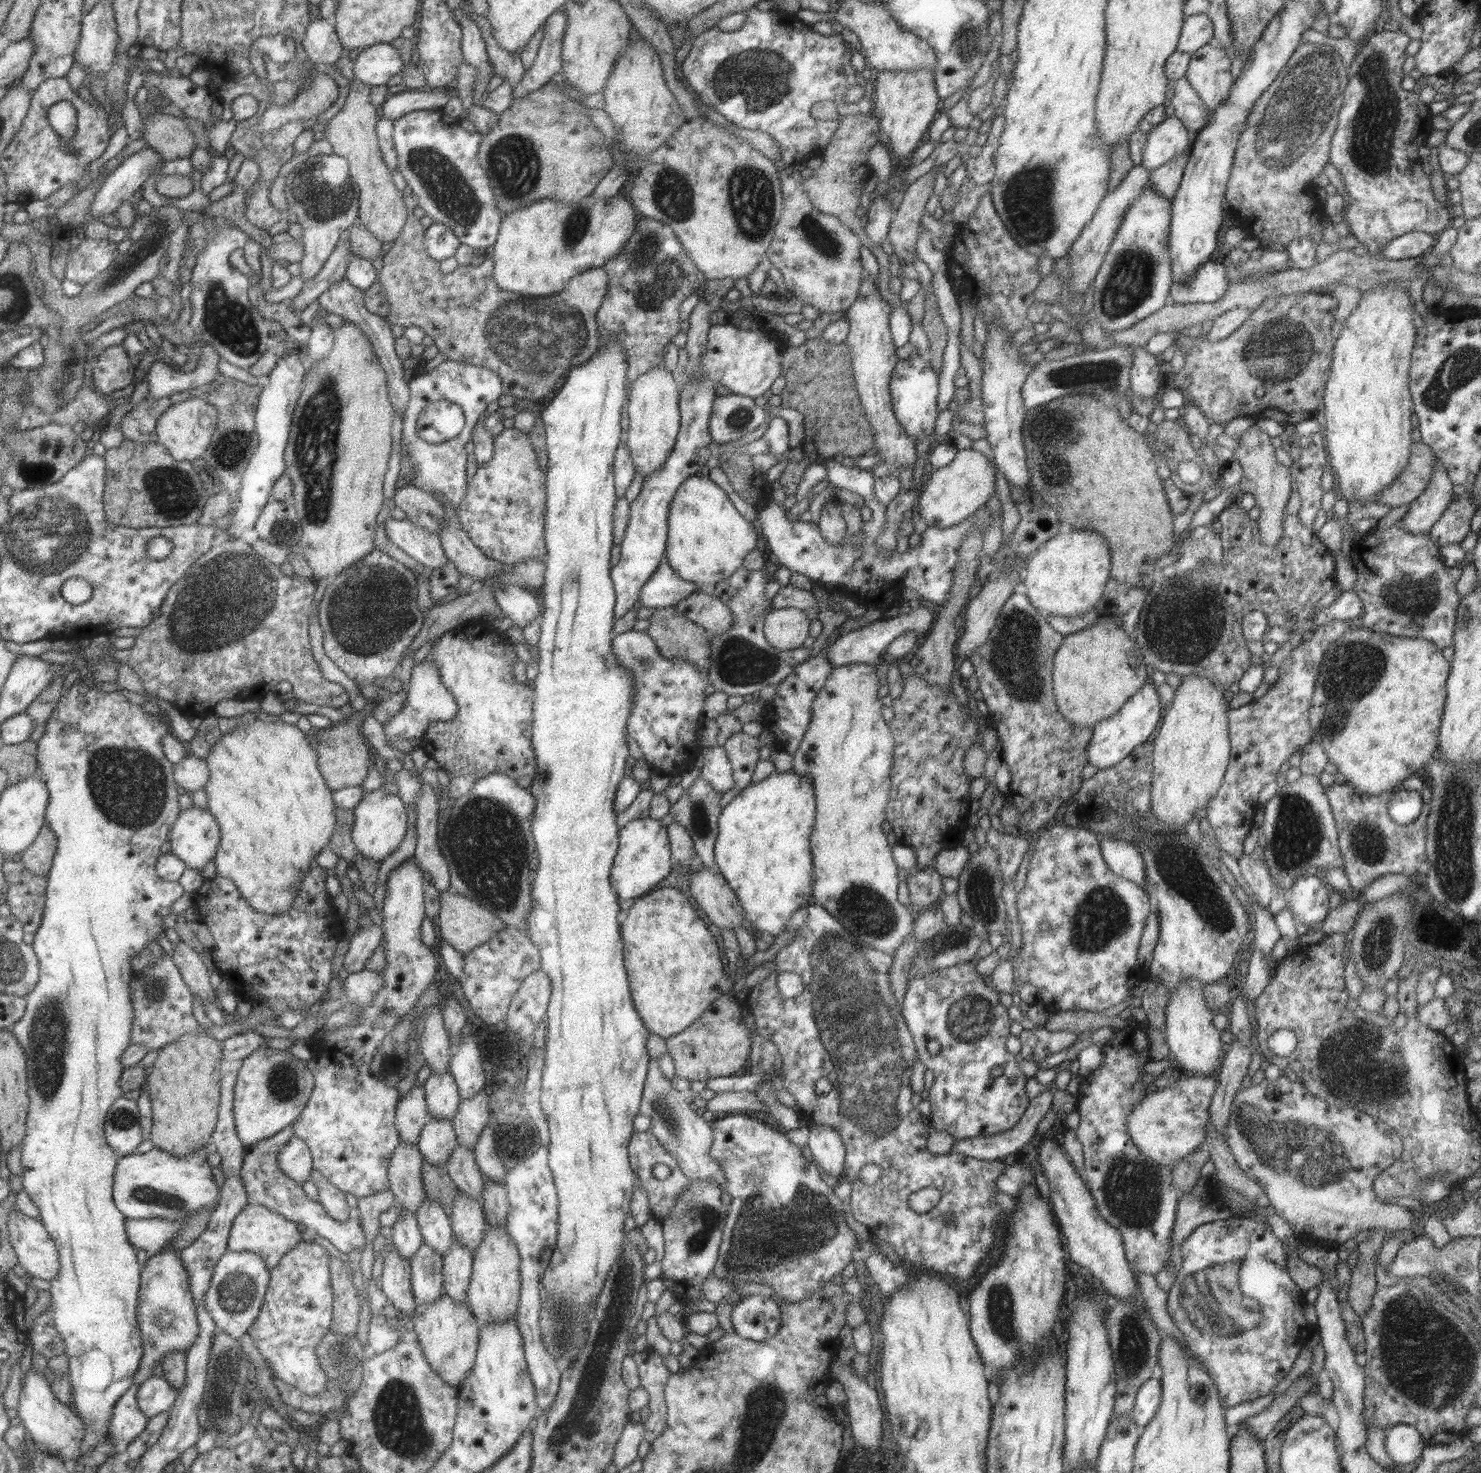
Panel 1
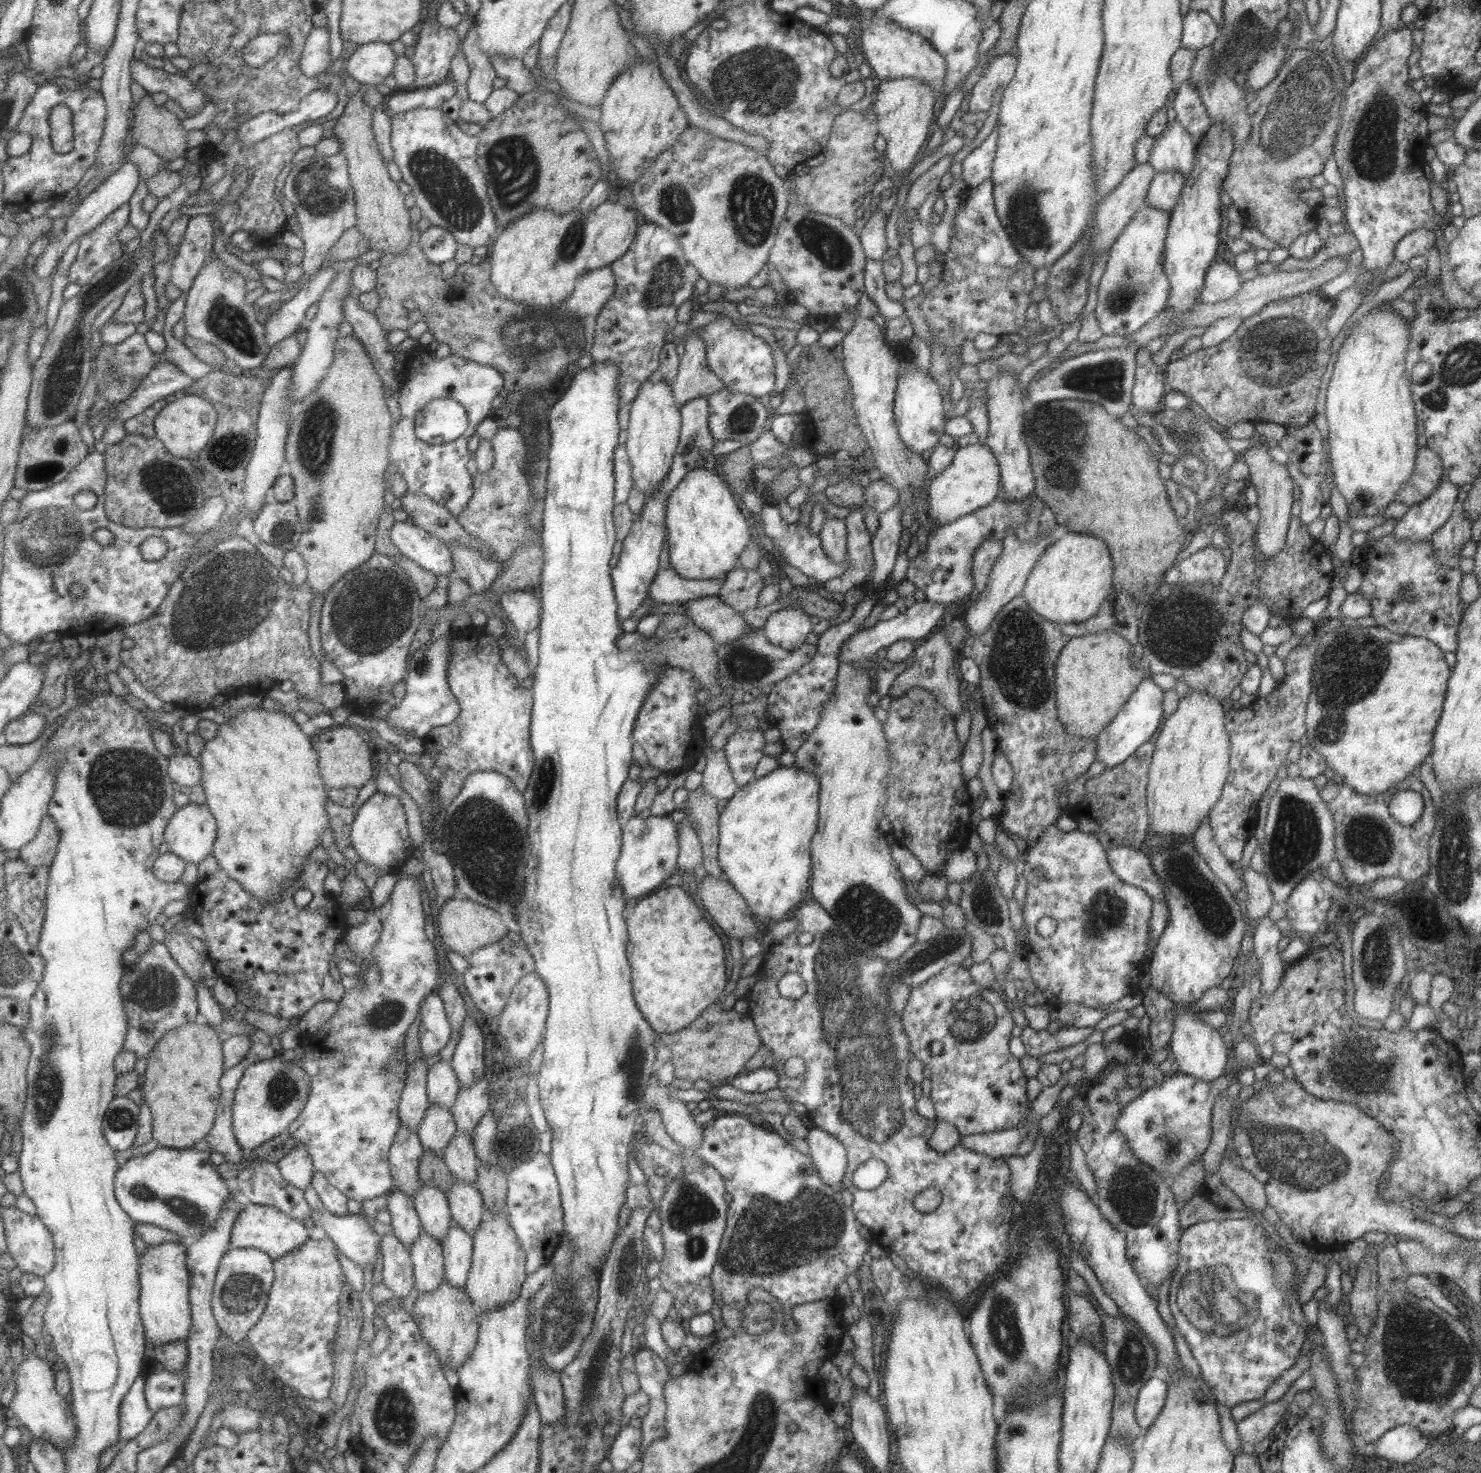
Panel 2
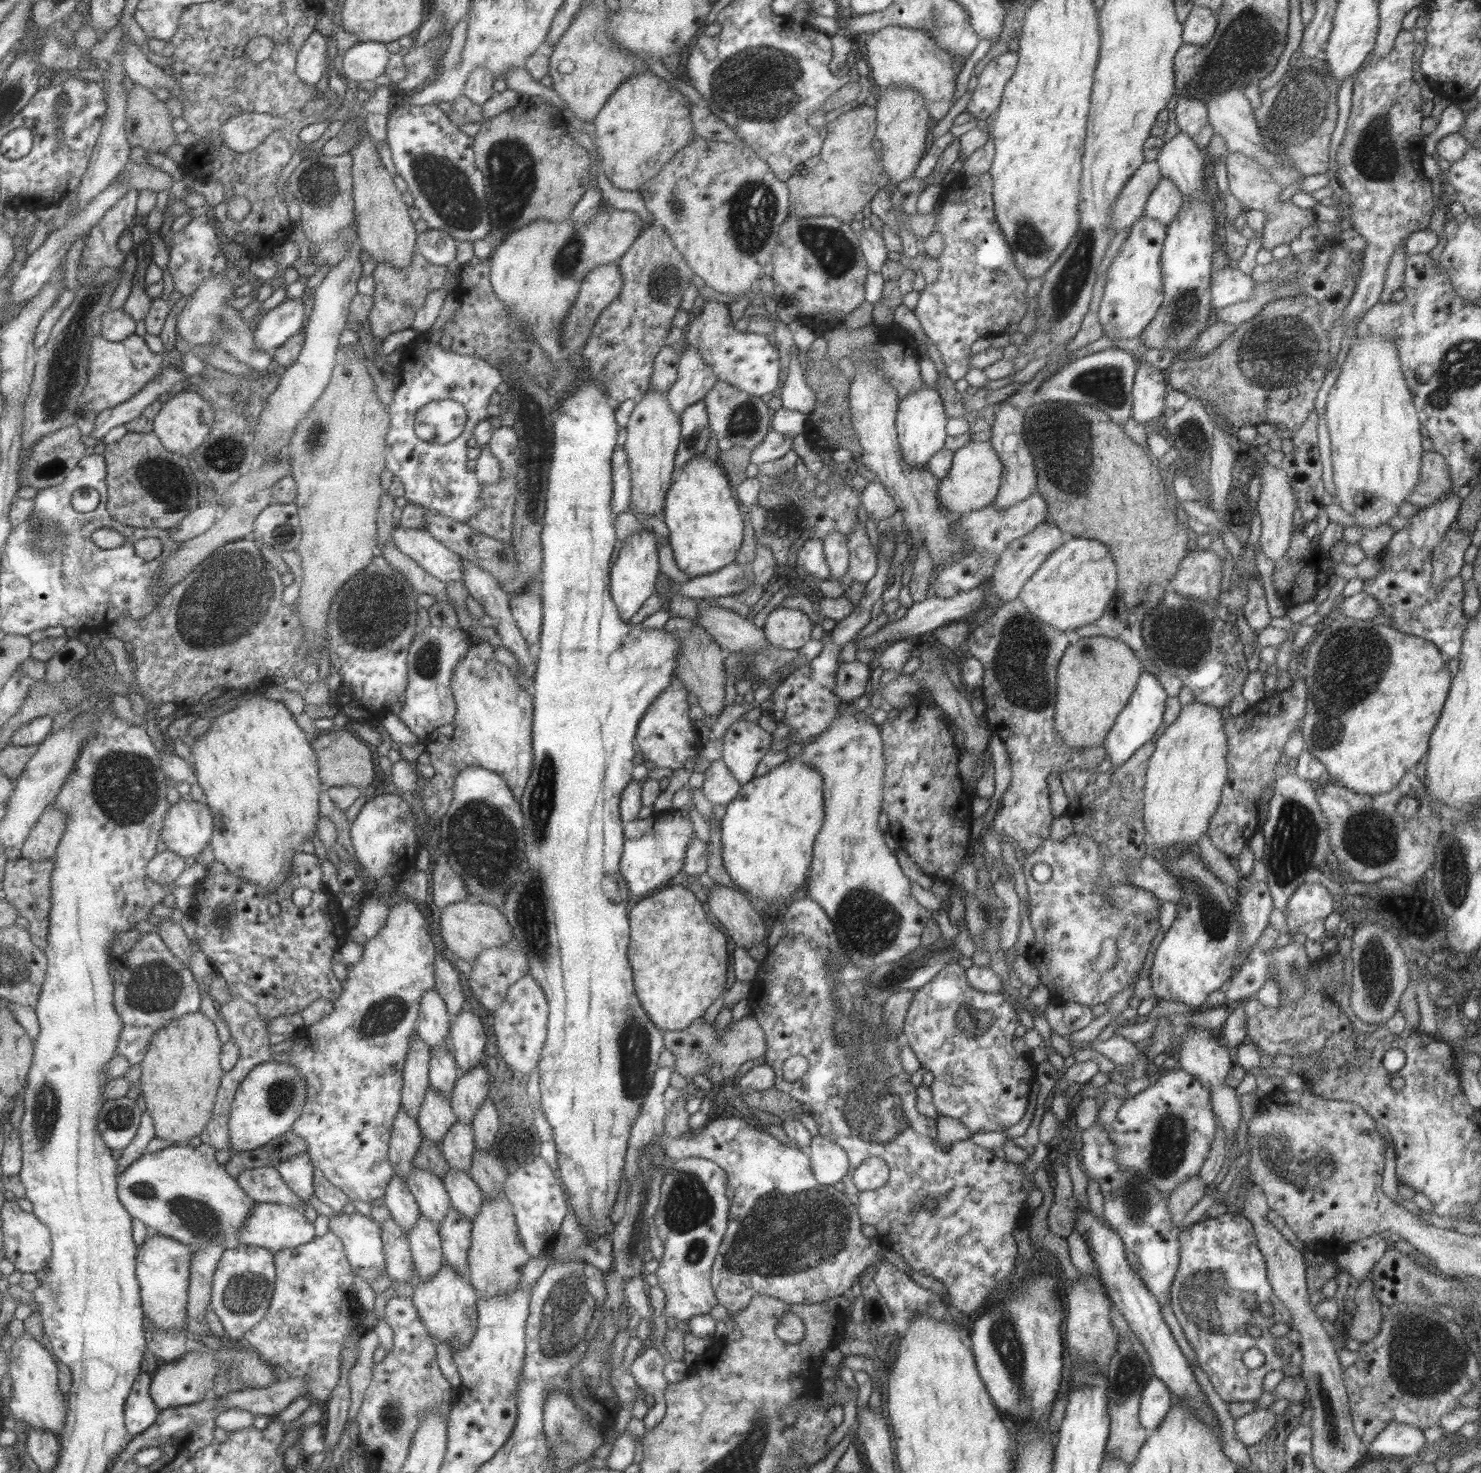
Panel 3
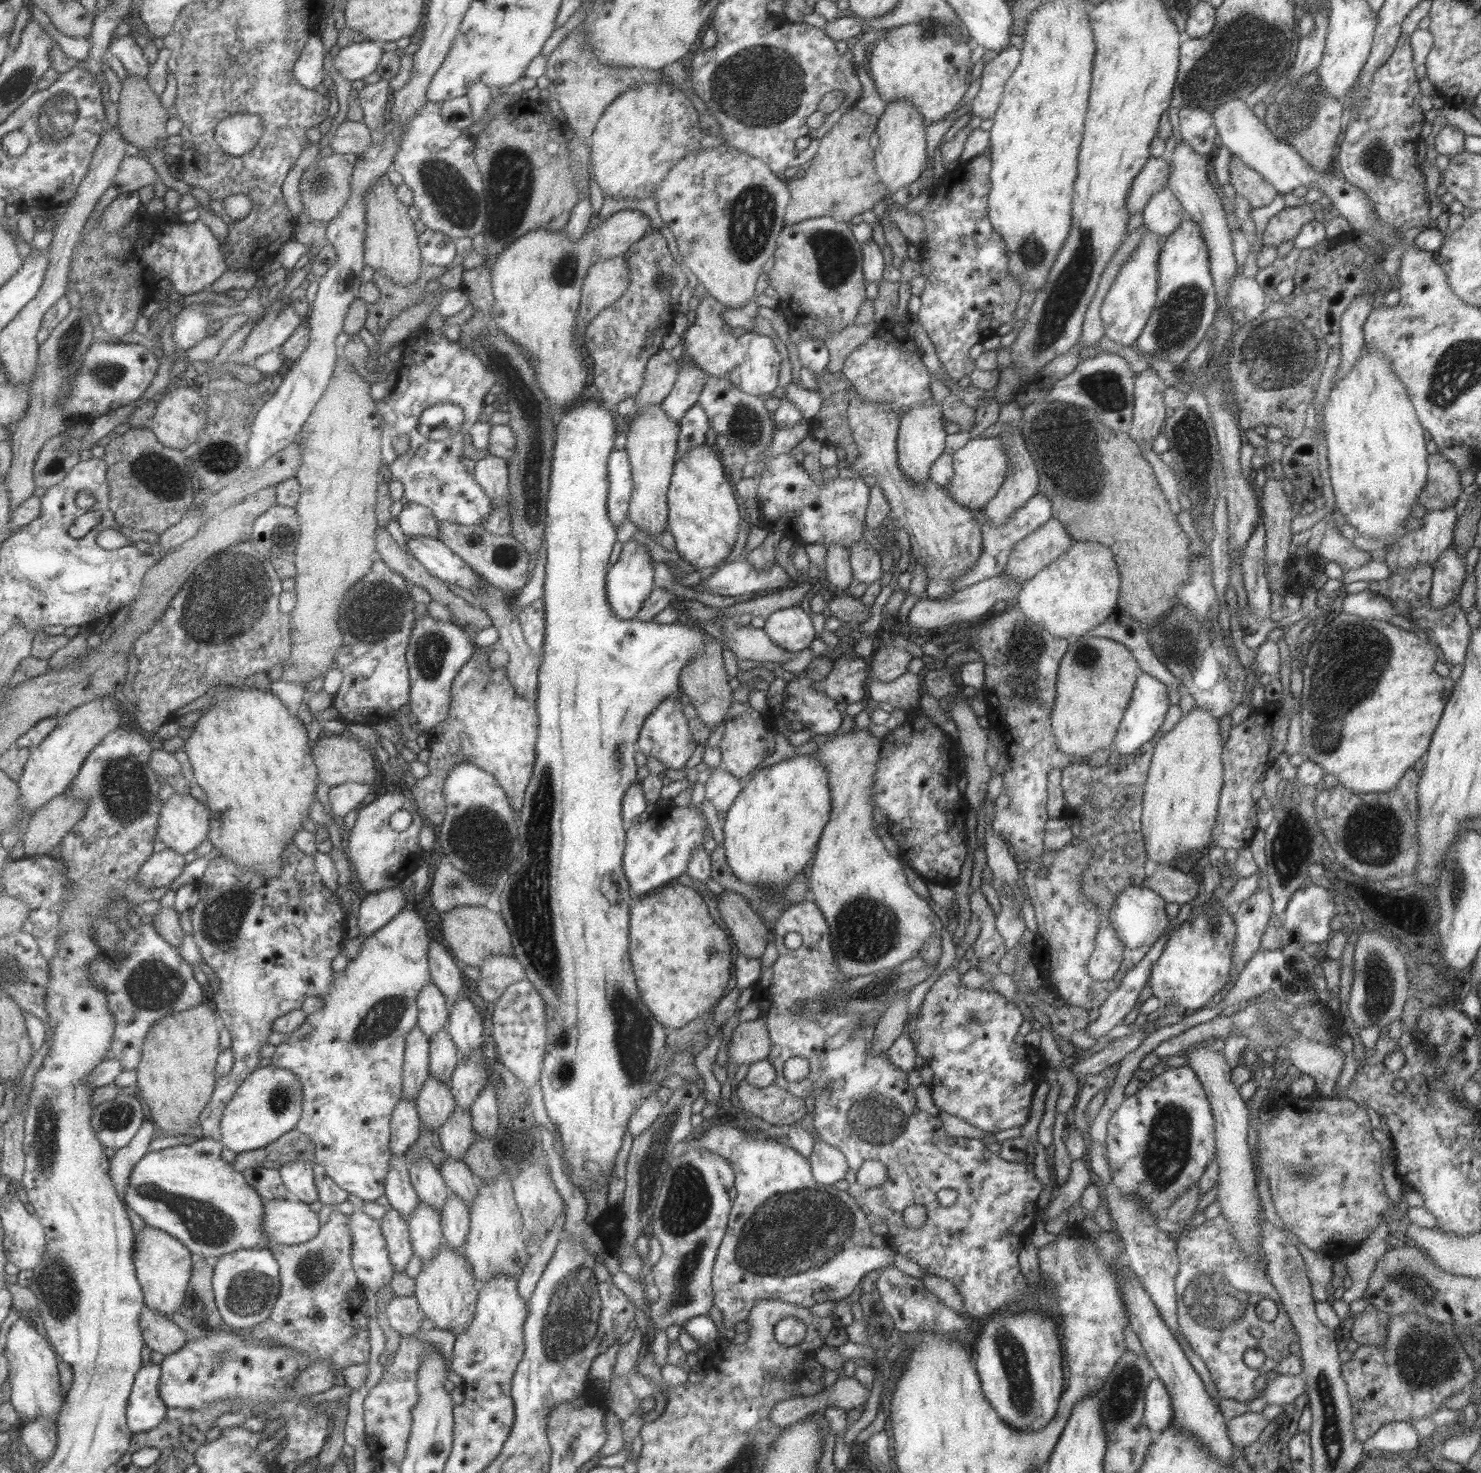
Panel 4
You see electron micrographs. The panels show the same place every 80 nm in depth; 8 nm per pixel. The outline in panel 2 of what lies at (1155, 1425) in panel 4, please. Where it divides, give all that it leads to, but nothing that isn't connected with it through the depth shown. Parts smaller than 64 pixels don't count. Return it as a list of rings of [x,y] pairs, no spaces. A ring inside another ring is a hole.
[[[1156,1366],[1154,1375],[1137,1391],[1134,1415],[1142,1430],[1155,1420],[1165,1402],[1168,1383],[1166,1377],[1164,1369]]]

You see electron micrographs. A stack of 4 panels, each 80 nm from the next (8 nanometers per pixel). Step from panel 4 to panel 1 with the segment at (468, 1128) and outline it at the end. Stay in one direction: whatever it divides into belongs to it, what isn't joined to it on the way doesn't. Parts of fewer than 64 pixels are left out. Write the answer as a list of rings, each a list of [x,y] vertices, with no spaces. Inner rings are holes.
[[[457,1145],[445,1168],[458,1192],[466,1194],[469,1198],[482,1198],[484,1178],[475,1165],[472,1151]]]

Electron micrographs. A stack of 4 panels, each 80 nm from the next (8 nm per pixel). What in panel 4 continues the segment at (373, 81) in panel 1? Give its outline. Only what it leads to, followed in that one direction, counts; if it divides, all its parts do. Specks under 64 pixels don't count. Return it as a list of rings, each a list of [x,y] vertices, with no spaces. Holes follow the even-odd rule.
[[[357,39],[339,48],[333,65],[343,78],[361,80],[375,72],[383,53],[381,43]]]

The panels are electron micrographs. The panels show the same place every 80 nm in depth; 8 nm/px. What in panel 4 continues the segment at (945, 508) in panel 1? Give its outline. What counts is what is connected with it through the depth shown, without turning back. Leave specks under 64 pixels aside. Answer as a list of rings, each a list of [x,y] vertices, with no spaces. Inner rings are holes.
[[[995,435],[991,438],[985,436],[973,437],[967,443],[952,453],[953,476],[950,478],[946,491],[952,499],[967,510],[982,510],[995,496],[1008,471],[1008,460],[1003,452],[1002,444]]]

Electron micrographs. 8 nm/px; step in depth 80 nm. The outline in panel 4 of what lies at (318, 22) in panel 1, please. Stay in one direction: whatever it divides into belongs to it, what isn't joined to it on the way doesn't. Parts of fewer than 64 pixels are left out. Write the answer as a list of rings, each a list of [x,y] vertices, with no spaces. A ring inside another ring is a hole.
[[[316,31],[306,40],[294,62],[294,77],[305,88],[315,88],[326,74],[323,71],[323,51],[321,36]]]

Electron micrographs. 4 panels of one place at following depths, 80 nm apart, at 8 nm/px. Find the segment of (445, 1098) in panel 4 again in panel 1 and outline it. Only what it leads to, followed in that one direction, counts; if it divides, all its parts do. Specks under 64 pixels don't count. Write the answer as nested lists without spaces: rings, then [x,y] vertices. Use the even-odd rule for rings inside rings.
[[[428,1117],[427,1123],[423,1125],[423,1129],[419,1133],[416,1146],[424,1163],[444,1168],[453,1149],[457,1147],[452,1123]]]

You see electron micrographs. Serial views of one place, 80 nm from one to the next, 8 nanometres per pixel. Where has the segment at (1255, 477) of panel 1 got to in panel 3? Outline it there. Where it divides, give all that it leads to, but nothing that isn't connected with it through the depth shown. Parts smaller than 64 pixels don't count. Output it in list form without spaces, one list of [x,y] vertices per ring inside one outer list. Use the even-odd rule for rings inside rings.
[[[1267,464],[1259,470],[1258,477],[1260,491],[1258,501],[1254,503],[1255,510],[1257,510],[1261,520],[1258,544],[1265,558],[1269,558],[1271,561],[1279,560],[1279,557],[1283,556],[1283,553],[1287,550],[1291,531],[1294,527],[1291,522],[1291,515],[1296,508],[1296,500],[1292,495],[1294,485],[1280,466],[1274,467]]]

